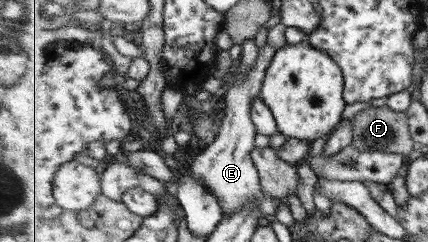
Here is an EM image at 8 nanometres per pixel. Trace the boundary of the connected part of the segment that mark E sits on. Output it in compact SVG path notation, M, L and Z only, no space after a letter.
M266 42L264 48L260 50L258 58L256 58L256 64L245 75L241 75L239 79L229 79L226 82L228 91L225 95L225 117L220 126L220 134L217 135L217 139L211 145L205 146L204 151L197 155L190 167L190 171L196 178L200 178L214 194L218 194L218 200L220 200L225 214L224 217L229 217L235 211L239 211L242 206L246 206L244 203L248 200L258 204L256 208L261 211L261 218L273 216L280 207L280 201L276 198L264 197L260 177L258 177L258 169L256 169L252 158L258 132L251 119L251 110L255 100L261 97L267 69L276 52L276 46Z

